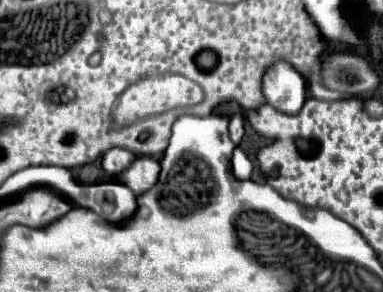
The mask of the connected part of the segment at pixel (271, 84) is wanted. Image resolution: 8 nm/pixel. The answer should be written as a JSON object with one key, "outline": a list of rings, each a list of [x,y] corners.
{"outline":[[[278,60],[264,72],[262,94],[276,110],[298,114],[306,102],[306,80],[290,62]]]}

